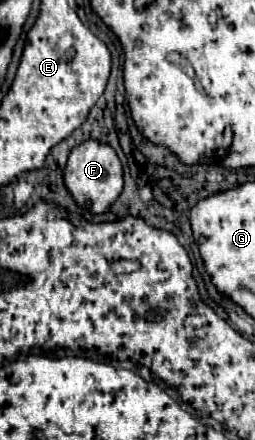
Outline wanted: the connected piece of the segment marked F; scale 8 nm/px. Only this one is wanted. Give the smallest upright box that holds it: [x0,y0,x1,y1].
[65,140,123,214]

